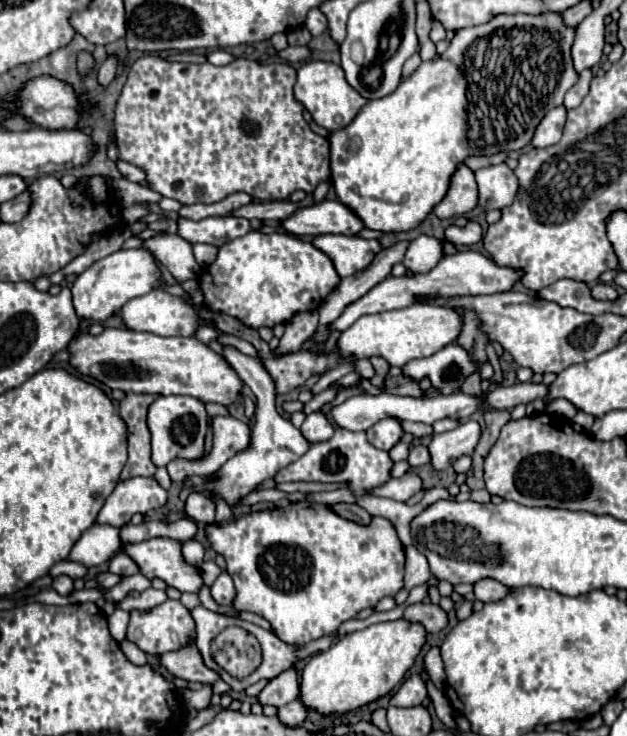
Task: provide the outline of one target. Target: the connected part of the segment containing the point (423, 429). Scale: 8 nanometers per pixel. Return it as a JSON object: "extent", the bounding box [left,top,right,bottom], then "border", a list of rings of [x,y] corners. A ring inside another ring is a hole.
{"extent":[397,419,433,439],"border":[[[397,419],[397,421],[401,425],[401,429],[405,433],[411,433],[415,439],[423,439],[423,437],[427,437],[427,435],[433,433],[433,427],[431,425],[425,425],[425,423],[407,423],[403,419]]]}

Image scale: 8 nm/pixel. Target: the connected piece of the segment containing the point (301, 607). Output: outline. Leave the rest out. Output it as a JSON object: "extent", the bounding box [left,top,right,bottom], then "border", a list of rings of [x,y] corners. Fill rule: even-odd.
{"extent":[205,503,405,645],"border":[[[295,503],[287,509],[265,509],[241,515],[225,525],[211,523],[205,527],[205,537],[227,561],[227,573],[237,587],[237,599],[233,601],[235,609],[265,617],[285,643],[303,645],[329,635],[337,631],[343,621],[353,619],[361,609],[375,607],[379,599],[387,595],[393,597],[403,587],[405,551],[393,525],[383,517],[363,527],[341,519],[327,505]]]}

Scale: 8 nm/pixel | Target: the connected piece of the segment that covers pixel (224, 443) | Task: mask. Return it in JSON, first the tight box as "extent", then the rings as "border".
{"extent":[167,417,251,481],"border":[[[215,417],[213,419],[213,449],[207,459],[188,461],[175,459],[175,467],[167,467],[173,481],[183,481],[191,475],[211,475],[227,459],[245,451],[251,441],[251,429],[235,417]]]}

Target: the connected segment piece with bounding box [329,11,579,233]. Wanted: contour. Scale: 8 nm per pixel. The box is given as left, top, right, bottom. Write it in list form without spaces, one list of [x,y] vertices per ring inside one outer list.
[[[551,11],[551,15],[495,15],[495,19],[491,19],[491,23],[483,23],[479,27],[463,27],[463,31],[455,31],[455,35],[453,35],[453,39],[443,55],[437,55],[431,61],[423,61],[413,71],[413,75],[409,75],[407,79],[403,79],[399,83],[399,87],[391,95],[385,95],[383,99],[369,101],[347,127],[331,133],[331,137],[329,137],[329,143],[331,143],[331,179],[333,179],[333,187],[337,191],[337,197],[347,207],[351,207],[361,217],[365,227],[369,227],[369,229],[397,233],[397,231],[409,231],[409,229],[417,227],[431,213],[431,209],[445,197],[445,193],[449,191],[451,175],[467,157],[471,157],[471,155],[495,155],[501,151],[509,153],[509,151],[519,151],[519,149],[527,147],[531,143],[535,127],[541,123],[543,115],[547,115],[547,111],[551,111],[553,107],[563,105],[563,95],[579,79],[579,73],[575,71],[573,59],[571,59],[573,39],[575,39],[575,27],[567,27],[563,23],[561,13],[553,13],[553,11]]]

